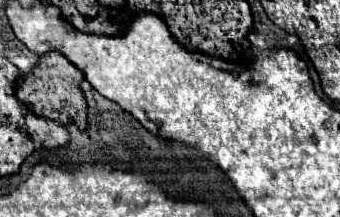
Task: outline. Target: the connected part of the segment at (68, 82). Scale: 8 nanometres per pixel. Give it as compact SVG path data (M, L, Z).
M47 52L39 66L27 74L21 74L21 82L17 86L17 98L37 116L61 122L63 126L75 124L79 130L87 130L87 100L81 90L83 72L73 66L63 54L59 52Z

